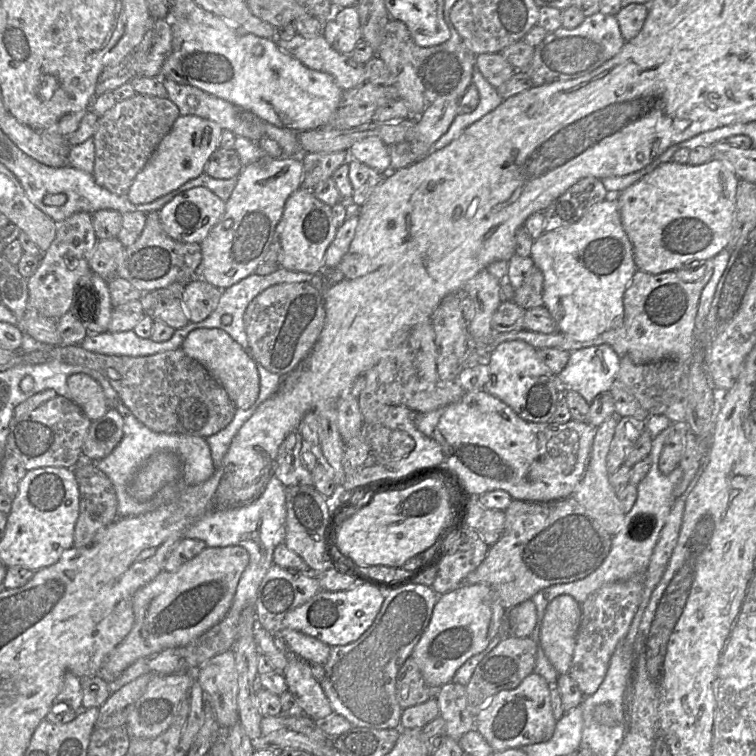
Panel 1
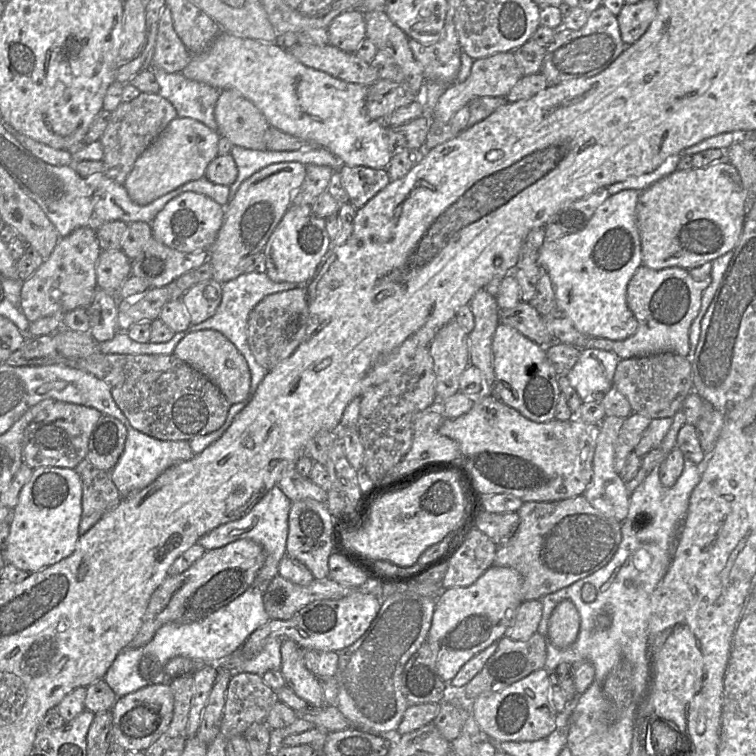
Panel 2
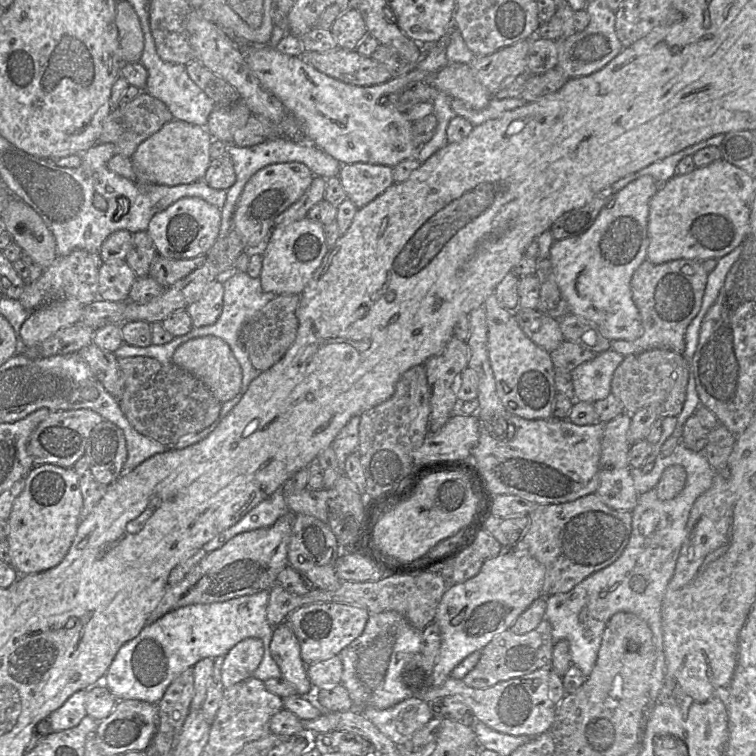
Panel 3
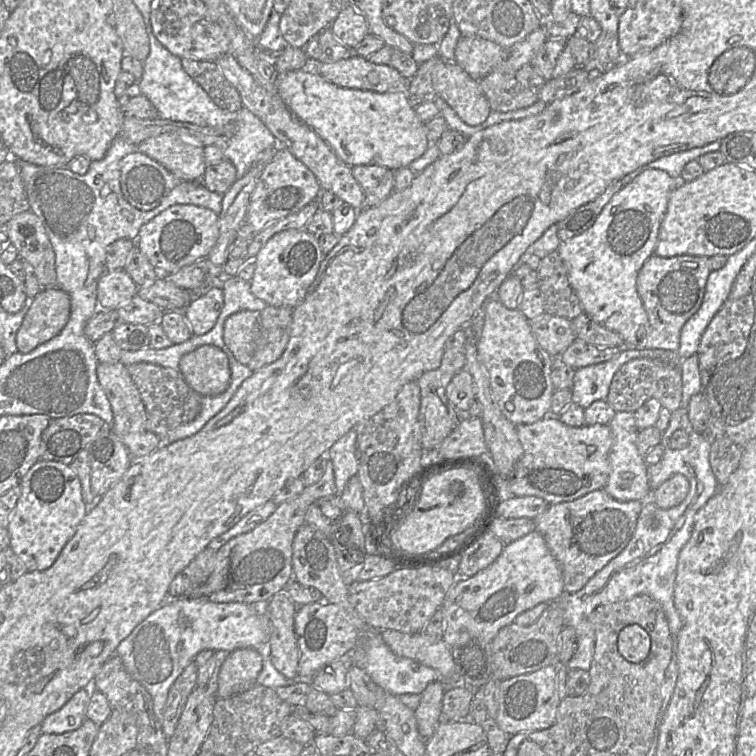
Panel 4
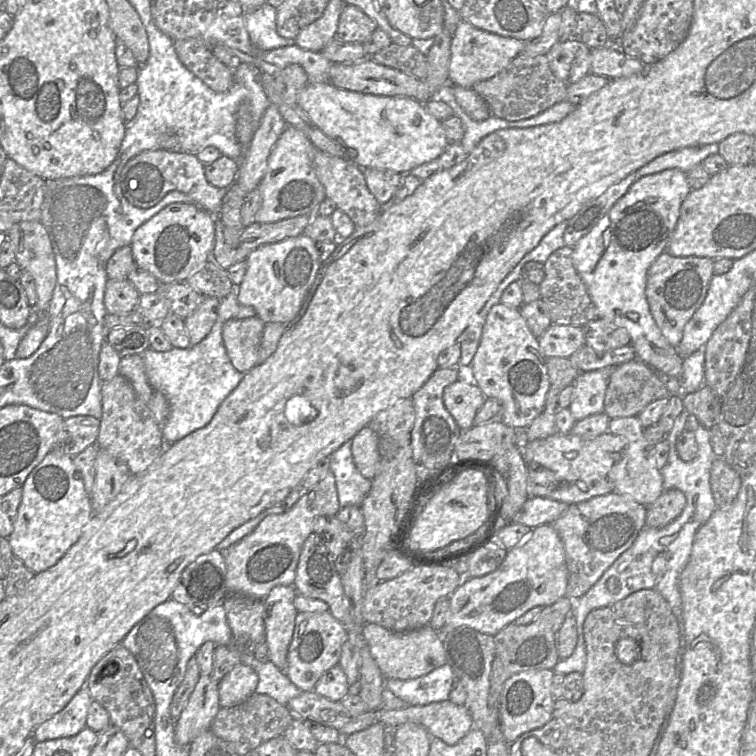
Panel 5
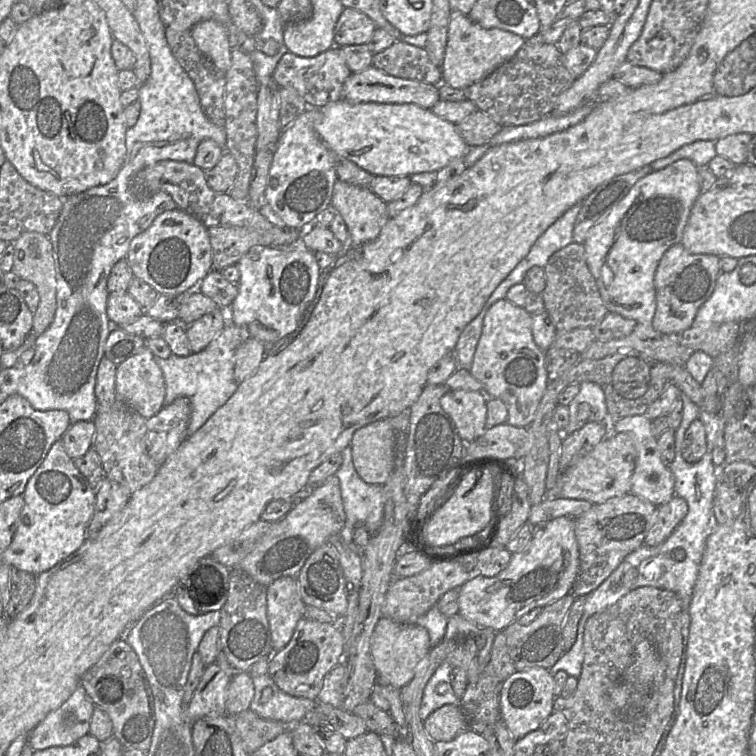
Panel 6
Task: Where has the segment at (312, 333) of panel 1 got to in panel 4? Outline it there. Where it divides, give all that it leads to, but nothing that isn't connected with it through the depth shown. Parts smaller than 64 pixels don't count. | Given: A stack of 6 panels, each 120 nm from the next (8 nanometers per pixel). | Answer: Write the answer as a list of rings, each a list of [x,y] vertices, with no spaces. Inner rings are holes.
[[[266,305],[260,312],[256,348],[247,365],[251,371],[273,363],[282,355],[290,337],[293,310],[291,307]]]

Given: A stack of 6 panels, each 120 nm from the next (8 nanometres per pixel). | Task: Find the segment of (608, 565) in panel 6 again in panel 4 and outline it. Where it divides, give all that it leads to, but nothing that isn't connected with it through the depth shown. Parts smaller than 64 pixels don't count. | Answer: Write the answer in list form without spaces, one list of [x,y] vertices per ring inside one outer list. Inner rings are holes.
[[[597,489],[572,501],[549,504],[543,513],[533,519],[535,530],[543,536],[550,552],[561,567],[564,593],[581,590],[598,571],[627,546],[635,532],[641,508],[642,501],[620,502],[613,499],[604,489]]]

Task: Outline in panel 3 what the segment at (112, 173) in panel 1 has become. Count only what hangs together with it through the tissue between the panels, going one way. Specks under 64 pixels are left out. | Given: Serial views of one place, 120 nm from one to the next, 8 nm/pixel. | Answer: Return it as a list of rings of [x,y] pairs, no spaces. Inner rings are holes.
[[[142,91],[121,108],[124,131],[115,143],[116,154],[132,158],[138,146],[173,119],[167,105]]]

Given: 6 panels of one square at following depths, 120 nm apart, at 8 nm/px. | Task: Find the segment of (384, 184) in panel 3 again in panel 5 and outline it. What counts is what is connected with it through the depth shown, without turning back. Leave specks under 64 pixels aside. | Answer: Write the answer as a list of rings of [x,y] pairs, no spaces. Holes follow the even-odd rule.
[[[362,168],[362,170],[367,187],[379,204],[386,206],[391,203],[405,174],[375,168]]]

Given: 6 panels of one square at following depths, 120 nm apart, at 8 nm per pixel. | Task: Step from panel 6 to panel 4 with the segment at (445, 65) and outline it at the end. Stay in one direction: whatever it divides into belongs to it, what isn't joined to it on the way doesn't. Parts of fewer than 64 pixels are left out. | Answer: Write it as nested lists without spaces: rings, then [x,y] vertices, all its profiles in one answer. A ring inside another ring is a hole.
[[[462,35],[455,48],[454,62],[473,79],[480,80],[494,70],[502,51],[503,48],[492,41]]]

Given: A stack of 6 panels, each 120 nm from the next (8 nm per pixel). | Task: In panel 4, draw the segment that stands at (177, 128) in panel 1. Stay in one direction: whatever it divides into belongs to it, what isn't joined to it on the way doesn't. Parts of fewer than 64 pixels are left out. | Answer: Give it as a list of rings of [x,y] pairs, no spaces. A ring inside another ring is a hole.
[[[172,133],[145,139],[137,145],[137,151],[160,163],[182,182],[200,181],[207,166],[203,147]]]

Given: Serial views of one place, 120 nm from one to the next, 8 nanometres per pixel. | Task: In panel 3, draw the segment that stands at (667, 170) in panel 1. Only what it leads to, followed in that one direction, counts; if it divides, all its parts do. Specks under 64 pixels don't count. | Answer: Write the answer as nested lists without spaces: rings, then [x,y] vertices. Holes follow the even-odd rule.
[[[722,158],[687,174],[676,174],[660,185],[649,202],[647,260],[662,264],[678,259],[720,259],[744,241],[753,201],[754,178]]]

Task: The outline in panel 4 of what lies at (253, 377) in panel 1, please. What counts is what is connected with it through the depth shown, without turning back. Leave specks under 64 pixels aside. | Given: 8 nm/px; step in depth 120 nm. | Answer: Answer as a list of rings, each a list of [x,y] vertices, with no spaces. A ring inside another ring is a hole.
[[[203,345],[183,355],[179,372],[190,388],[201,396],[223,393],[231,379],[227,355],[213,345]]]

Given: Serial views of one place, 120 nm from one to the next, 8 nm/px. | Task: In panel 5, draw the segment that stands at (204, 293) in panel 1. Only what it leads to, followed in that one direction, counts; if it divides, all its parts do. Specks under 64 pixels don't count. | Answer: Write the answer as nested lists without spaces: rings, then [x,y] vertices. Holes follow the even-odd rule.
[[[205,297],[200,306],[184,319],[191,345],[200,343],[210,333],[218,317],[220,300],[215,297]]]

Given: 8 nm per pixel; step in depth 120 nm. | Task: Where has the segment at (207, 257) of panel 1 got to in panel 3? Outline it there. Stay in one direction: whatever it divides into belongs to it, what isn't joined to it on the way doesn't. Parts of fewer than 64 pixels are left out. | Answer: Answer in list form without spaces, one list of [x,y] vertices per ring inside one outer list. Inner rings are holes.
[[[300,162],[271,164],[246,183],[233,215],[233,229],[239,234],[245,249],[264,244],[274,228],[277,216],[300,199],[314,178],[310,169]]]

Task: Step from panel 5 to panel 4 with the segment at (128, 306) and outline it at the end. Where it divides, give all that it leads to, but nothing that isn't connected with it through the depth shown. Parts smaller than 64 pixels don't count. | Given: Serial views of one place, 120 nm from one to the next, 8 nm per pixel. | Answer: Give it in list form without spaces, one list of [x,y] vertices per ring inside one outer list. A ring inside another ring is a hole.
[[[124,270],[108,271],[98,282],[97,301],[100,309],[115,310],[137,295],[138,286]]]

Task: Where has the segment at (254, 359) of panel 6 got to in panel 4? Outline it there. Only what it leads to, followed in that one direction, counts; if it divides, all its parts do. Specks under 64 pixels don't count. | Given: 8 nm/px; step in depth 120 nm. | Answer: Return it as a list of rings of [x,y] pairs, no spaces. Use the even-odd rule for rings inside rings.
[[[240,311],[225,320],[223,341],[239,363],[248,365],[251,361],[259,329],[260,312],[257,311]]]

